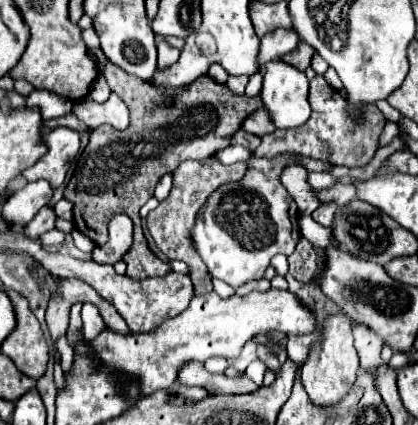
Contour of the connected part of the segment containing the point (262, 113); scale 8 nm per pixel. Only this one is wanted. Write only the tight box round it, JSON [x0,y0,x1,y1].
[241,108,275,136]

